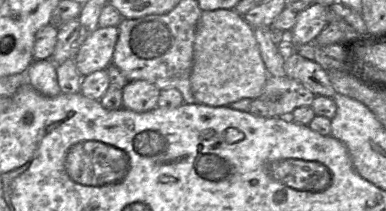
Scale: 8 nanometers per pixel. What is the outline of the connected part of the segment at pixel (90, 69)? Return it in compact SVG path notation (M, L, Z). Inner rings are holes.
M98 27L74 52L73 59L82 77L106 69L112 62L118 27Z

